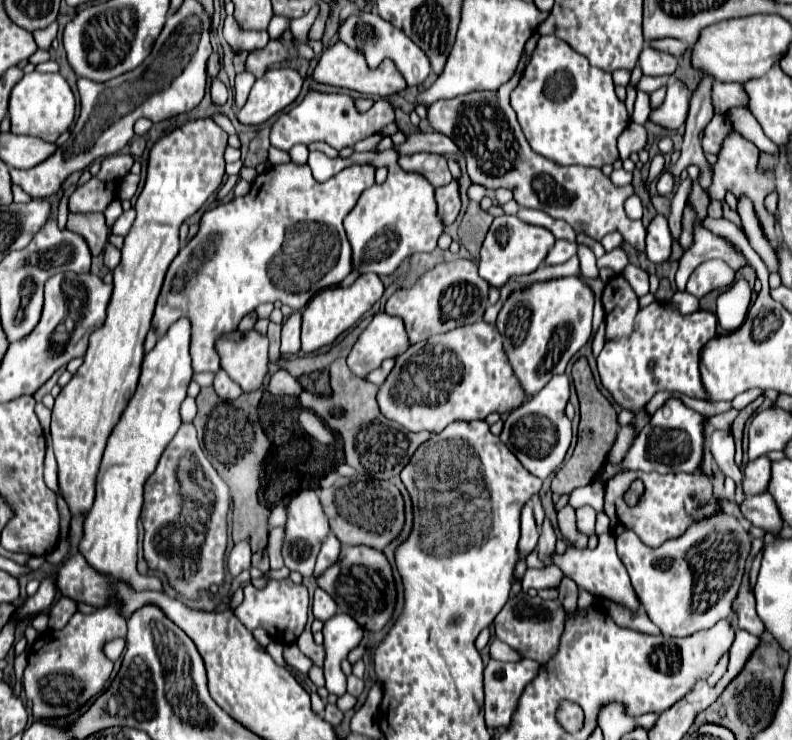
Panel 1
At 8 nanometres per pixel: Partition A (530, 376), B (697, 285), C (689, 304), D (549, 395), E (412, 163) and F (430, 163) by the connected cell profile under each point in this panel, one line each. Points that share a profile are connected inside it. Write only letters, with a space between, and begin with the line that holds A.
A
B
C
D
E F

